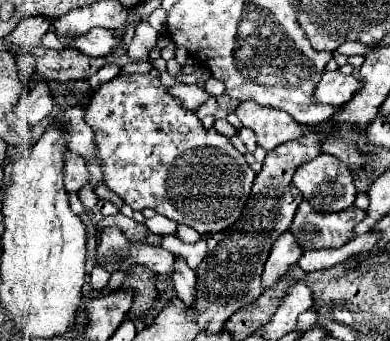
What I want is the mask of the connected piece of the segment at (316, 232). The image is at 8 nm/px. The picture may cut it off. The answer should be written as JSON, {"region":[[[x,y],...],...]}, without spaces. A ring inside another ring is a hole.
{"region":[[[301,201],[289,231],[303,251],[337,249],[353,239],[355,225],[365,217],[367,213],[357,207],[347,207],[347,211],[339,213],[319,213],[307,201]]]}

